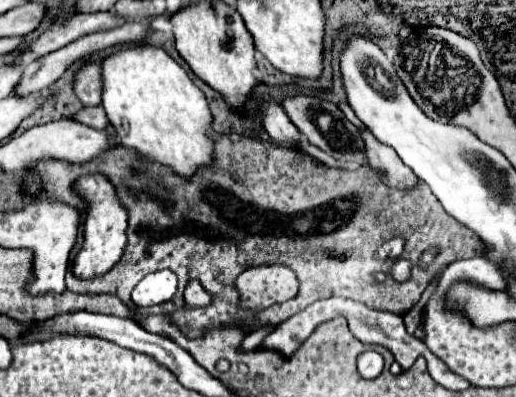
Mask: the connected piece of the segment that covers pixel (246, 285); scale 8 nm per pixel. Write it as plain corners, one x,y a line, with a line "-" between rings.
261,265
243,271
239,279
241,305
265,309
273,303
289,301
299,291
297,275
283,265

